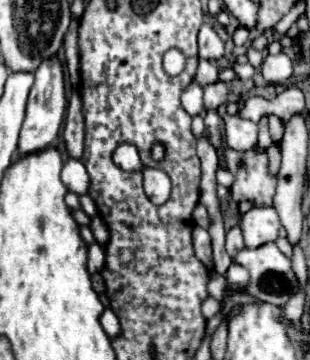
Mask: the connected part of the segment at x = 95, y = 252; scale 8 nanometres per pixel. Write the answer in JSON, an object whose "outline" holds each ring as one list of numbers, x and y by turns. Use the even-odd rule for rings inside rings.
{"outline":[[94,243,88,247,88,271,98,273,104,267,104,247]]}

